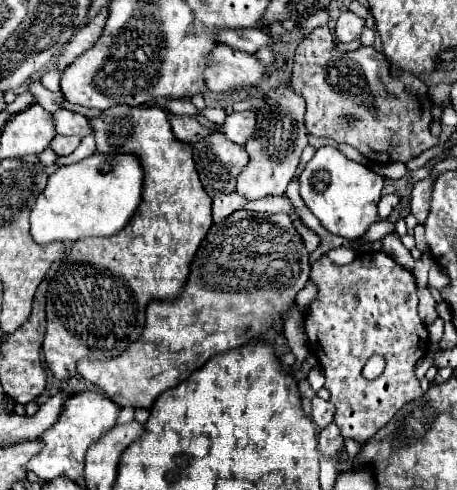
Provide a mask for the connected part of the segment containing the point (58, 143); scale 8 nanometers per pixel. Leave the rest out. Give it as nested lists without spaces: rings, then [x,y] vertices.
[[[56,135],[56,137],[50,141],[50,149],[52,149],[58,157],[70,155],[78,145],[80,145],[80,137],[60,137],[60,135]]]

